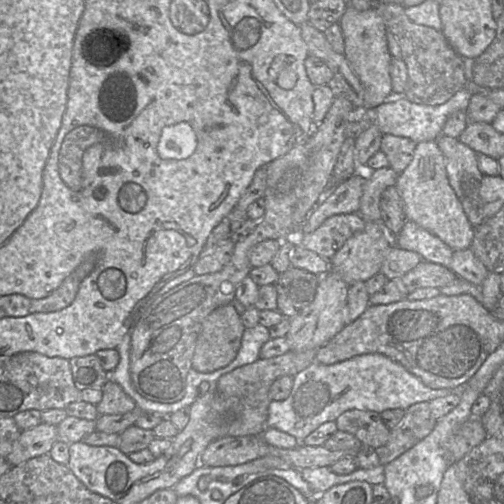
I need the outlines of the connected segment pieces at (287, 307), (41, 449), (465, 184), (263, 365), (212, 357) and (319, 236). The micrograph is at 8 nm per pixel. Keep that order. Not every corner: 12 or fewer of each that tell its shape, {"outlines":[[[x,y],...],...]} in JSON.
{"outlines":[[[300,268],[278,275],[277,310],[291,319],[314,299],[319,277]],[[57,426],[21,431],[5,460],[11,466],[48,454]],[[440,134],[449,183],[468,221],[485,221],[479,208],[483,174],[477,153]],[[293,351],[235,368],[214,384],[221,436],[261,436],[269,389],[315,361]],[[232,304],[202,322],[192,368],[210,373],[239,351],[245,329]],[[359,214],[326,219],[297,244],[329,260],[365,228]]]}

